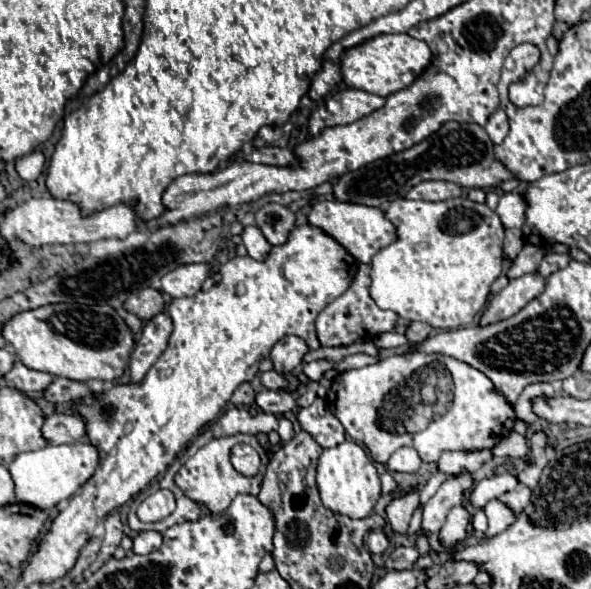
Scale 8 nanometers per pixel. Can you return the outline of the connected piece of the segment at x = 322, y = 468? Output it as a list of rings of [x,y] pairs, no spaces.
[[[345,440],[339,446],[325,448],[317,460],[317,488],[323,506],[331,512],[339,512],[349,518],[365,518],[381,496],[381,482],[375,466],[367,458],[365,450],[353,440]]]

